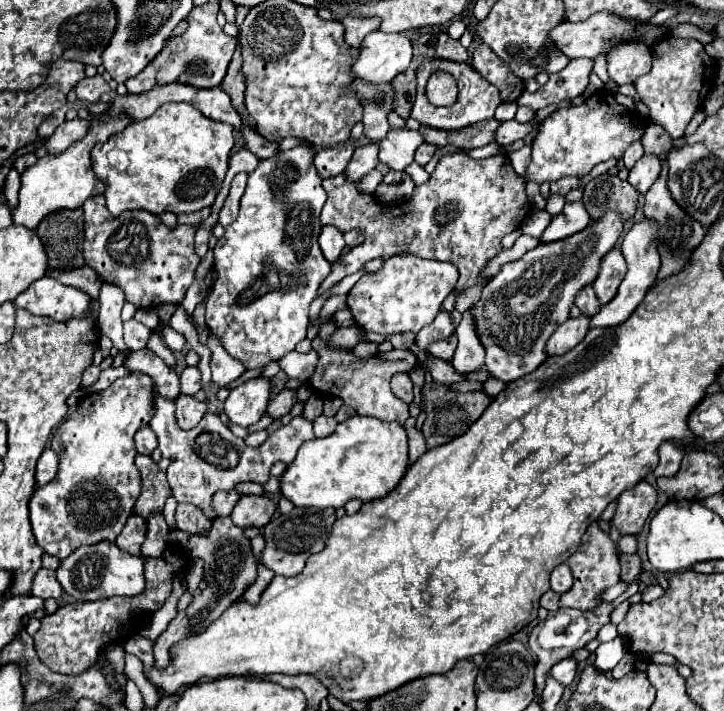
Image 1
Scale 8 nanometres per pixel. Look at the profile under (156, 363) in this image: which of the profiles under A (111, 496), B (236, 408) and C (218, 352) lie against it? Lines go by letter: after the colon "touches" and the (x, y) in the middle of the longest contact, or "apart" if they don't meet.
A: touches (146, 376)
B: apart
C: apart

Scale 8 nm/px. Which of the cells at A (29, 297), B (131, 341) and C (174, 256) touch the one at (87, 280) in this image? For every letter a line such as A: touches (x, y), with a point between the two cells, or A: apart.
A: touches (72, 286)
B: apart
C: touches (95, 271)

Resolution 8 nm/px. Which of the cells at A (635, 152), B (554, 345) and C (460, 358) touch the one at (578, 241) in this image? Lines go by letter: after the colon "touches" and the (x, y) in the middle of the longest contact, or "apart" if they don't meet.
A: apart
B: touches (551, 335)
C: touches (477, 336)

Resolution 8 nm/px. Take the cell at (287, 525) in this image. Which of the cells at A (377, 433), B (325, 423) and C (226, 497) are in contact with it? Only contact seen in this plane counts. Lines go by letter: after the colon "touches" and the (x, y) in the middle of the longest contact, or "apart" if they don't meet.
A: touches (315, 507)
B: apart
C: apart

